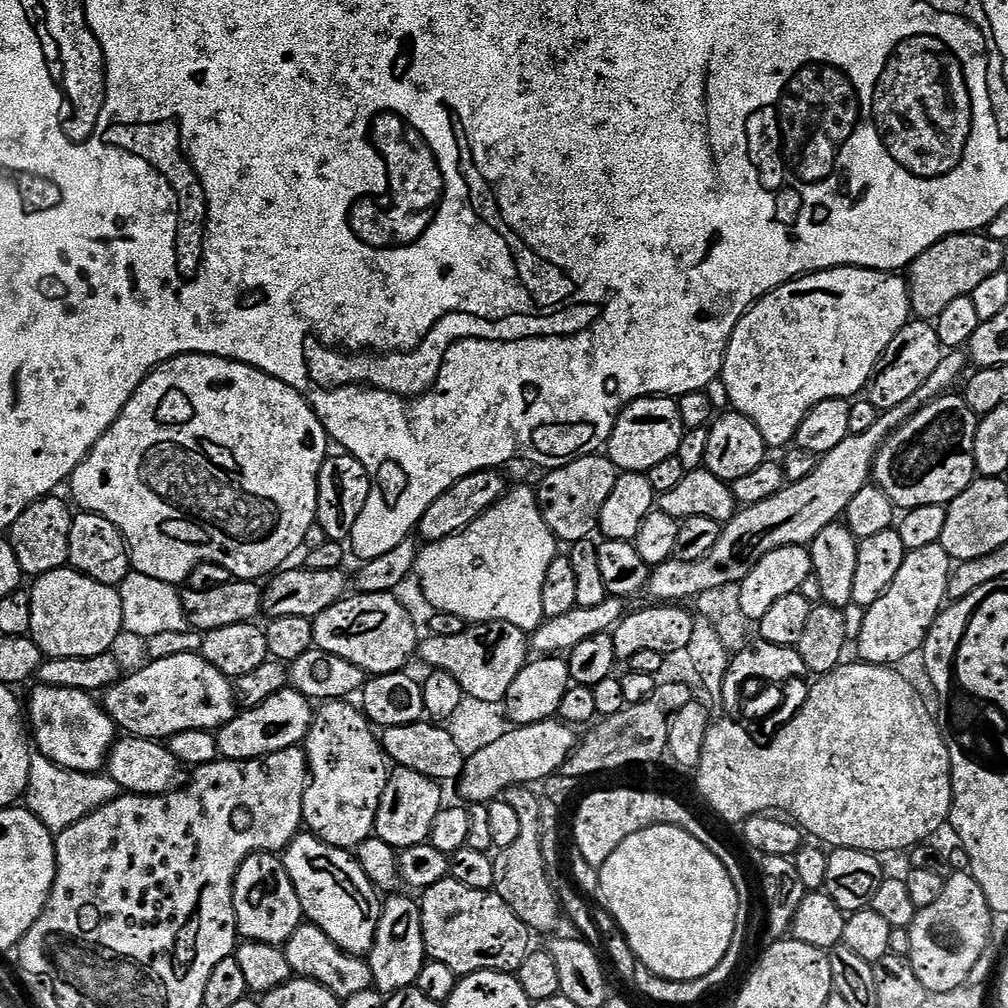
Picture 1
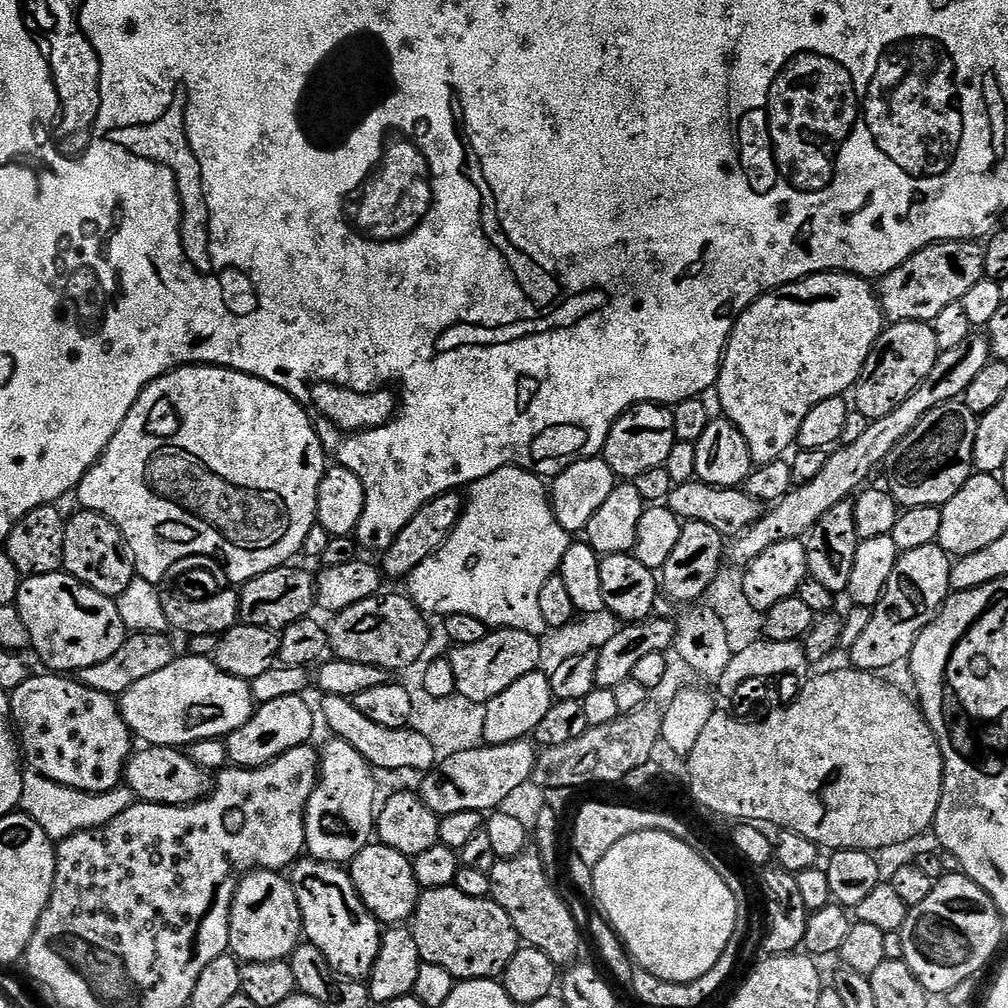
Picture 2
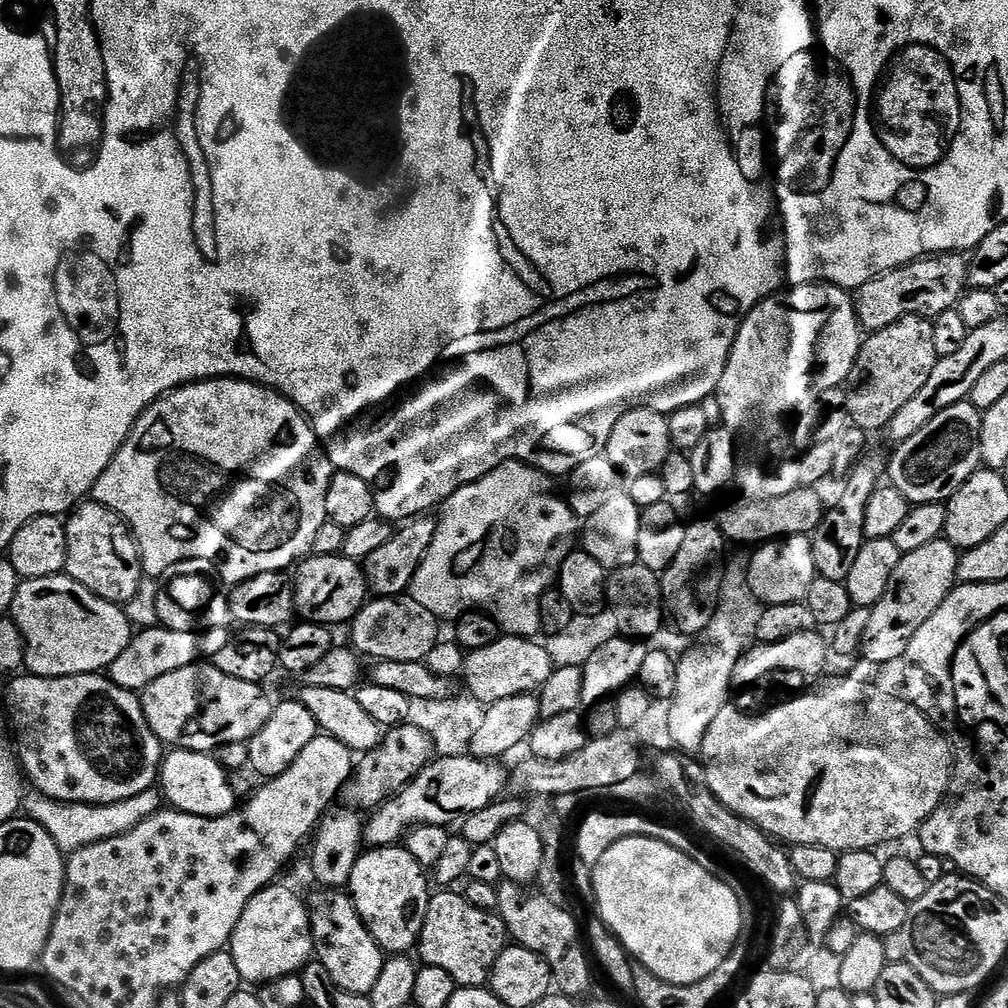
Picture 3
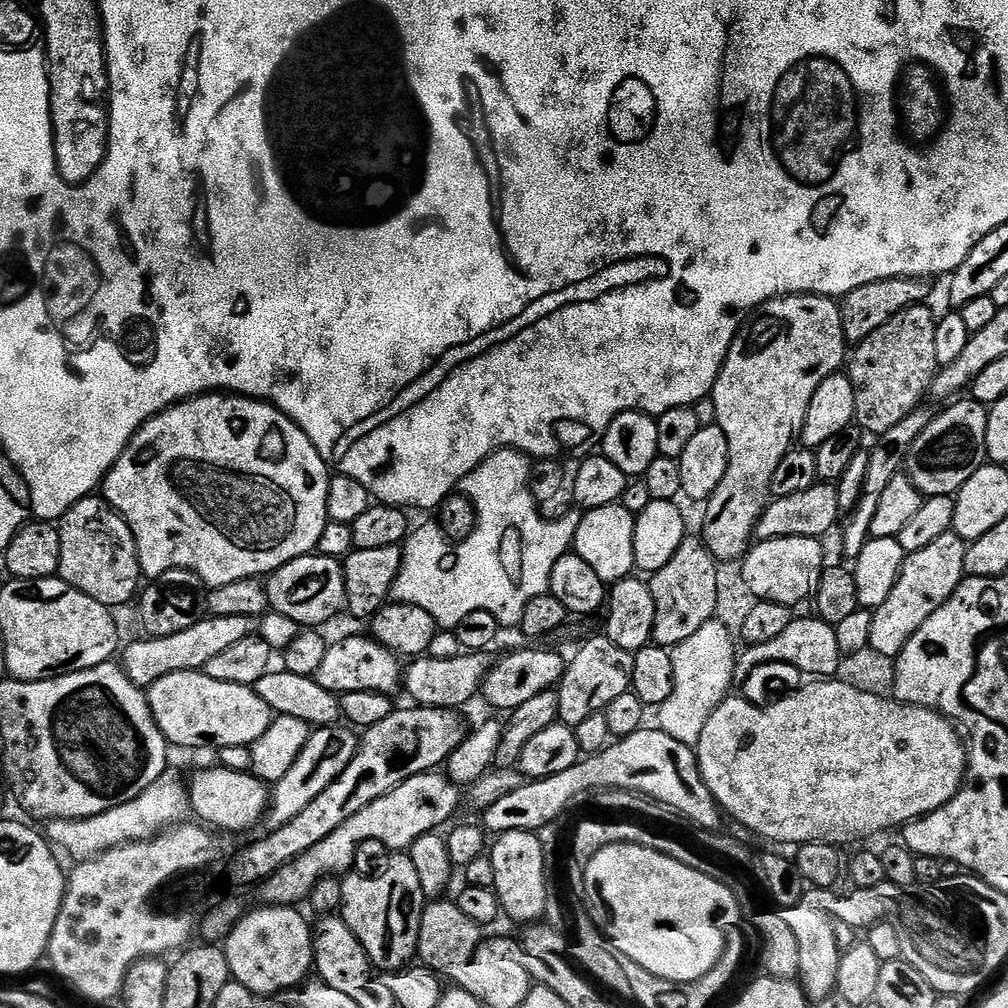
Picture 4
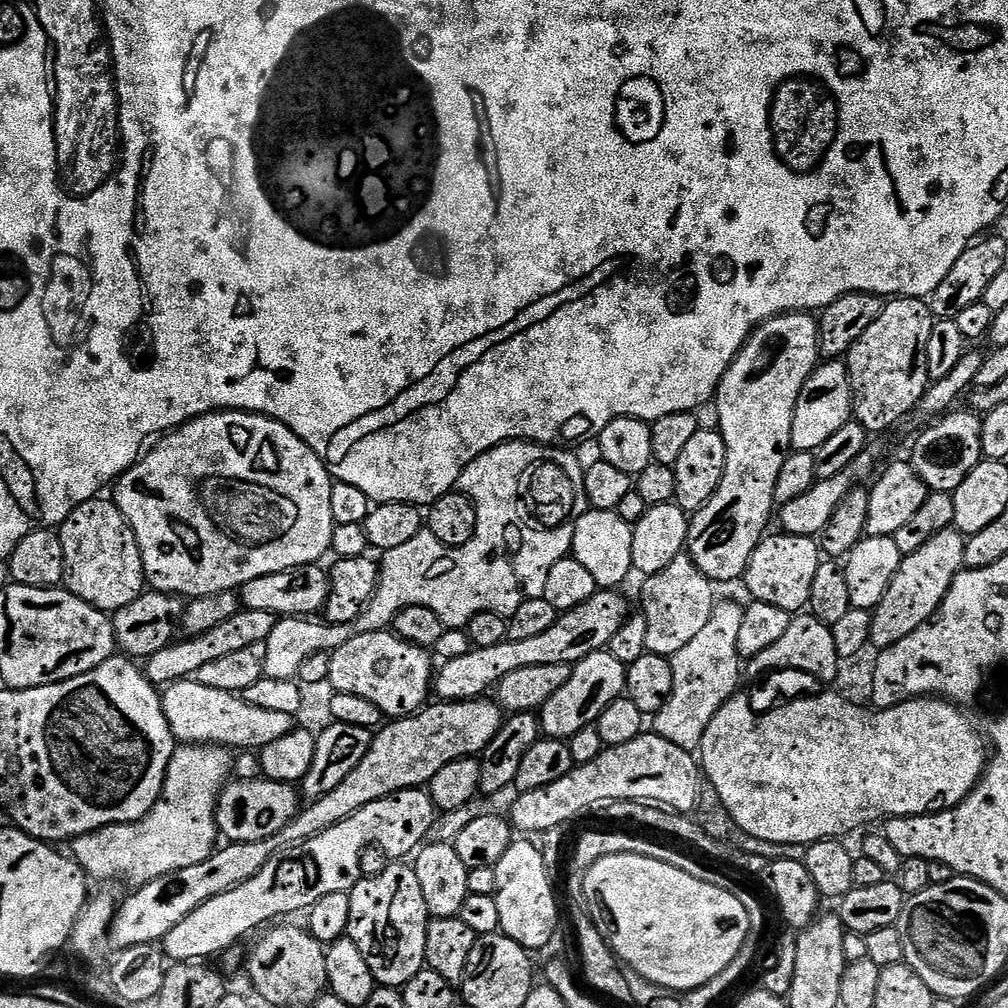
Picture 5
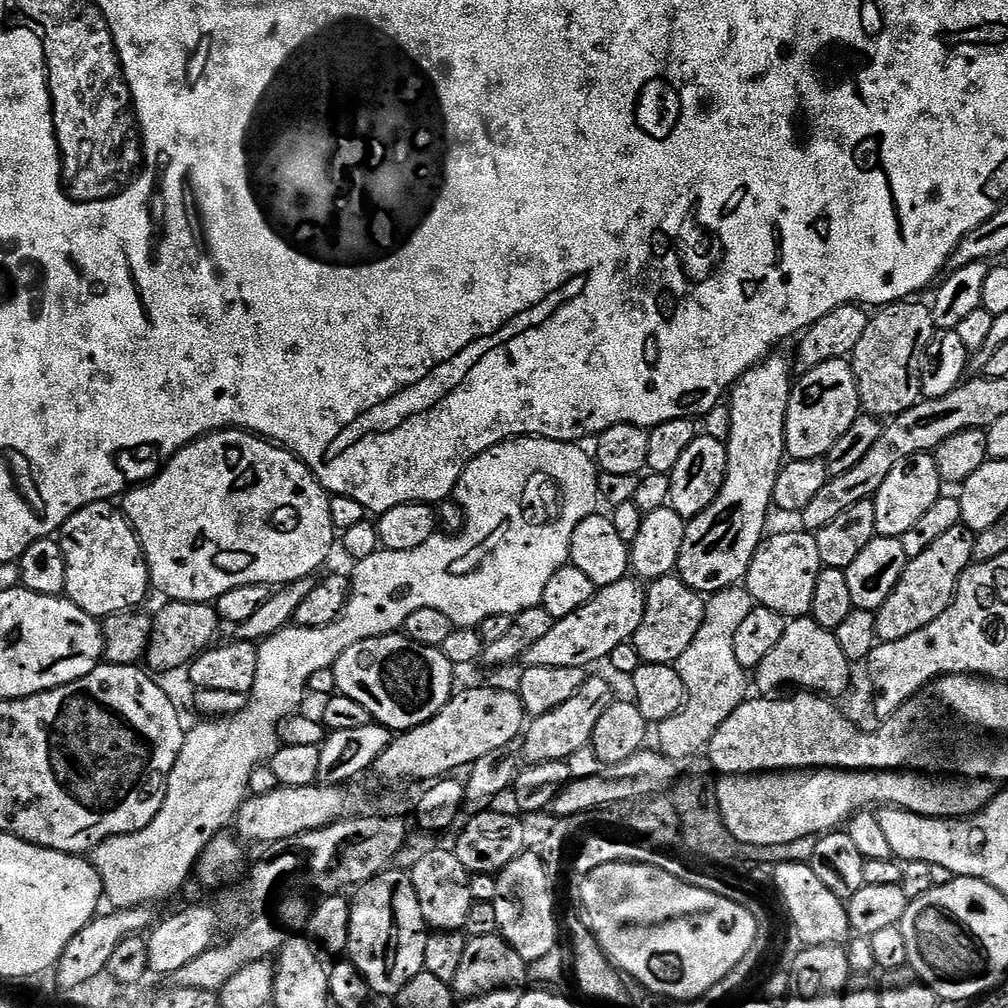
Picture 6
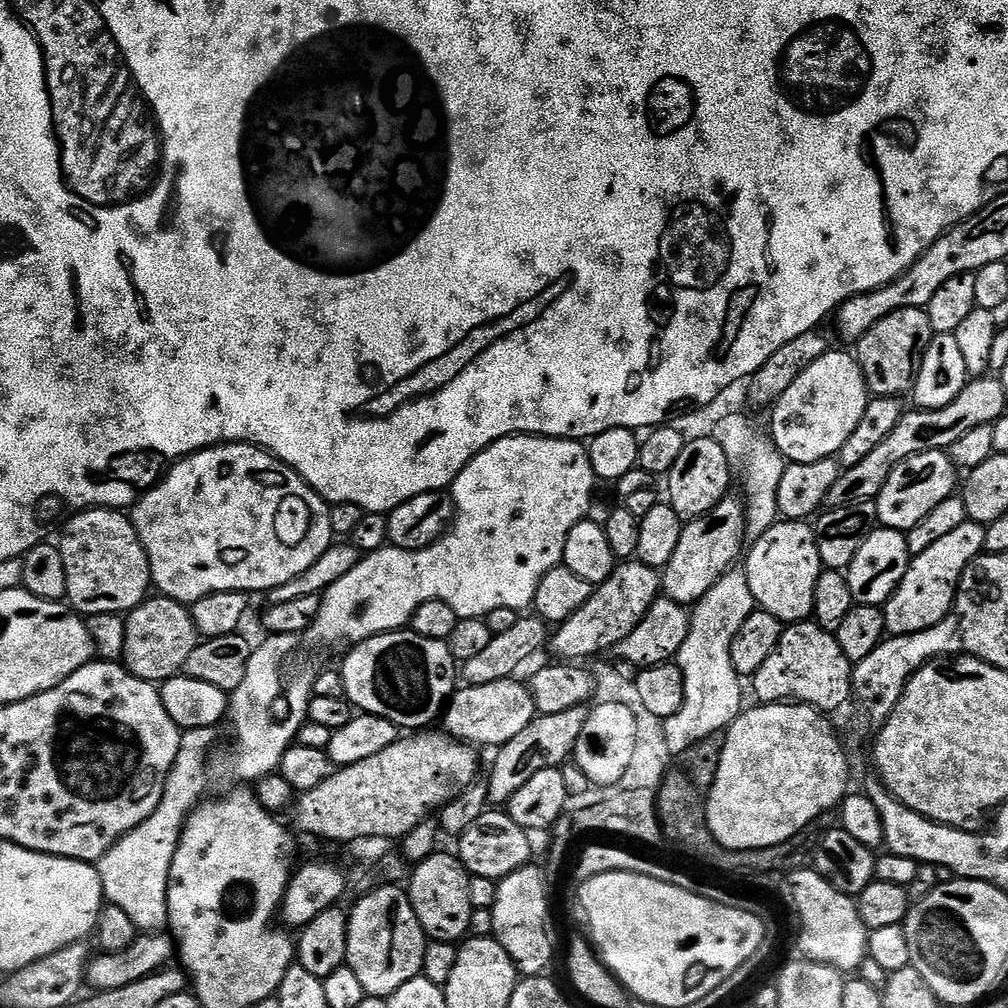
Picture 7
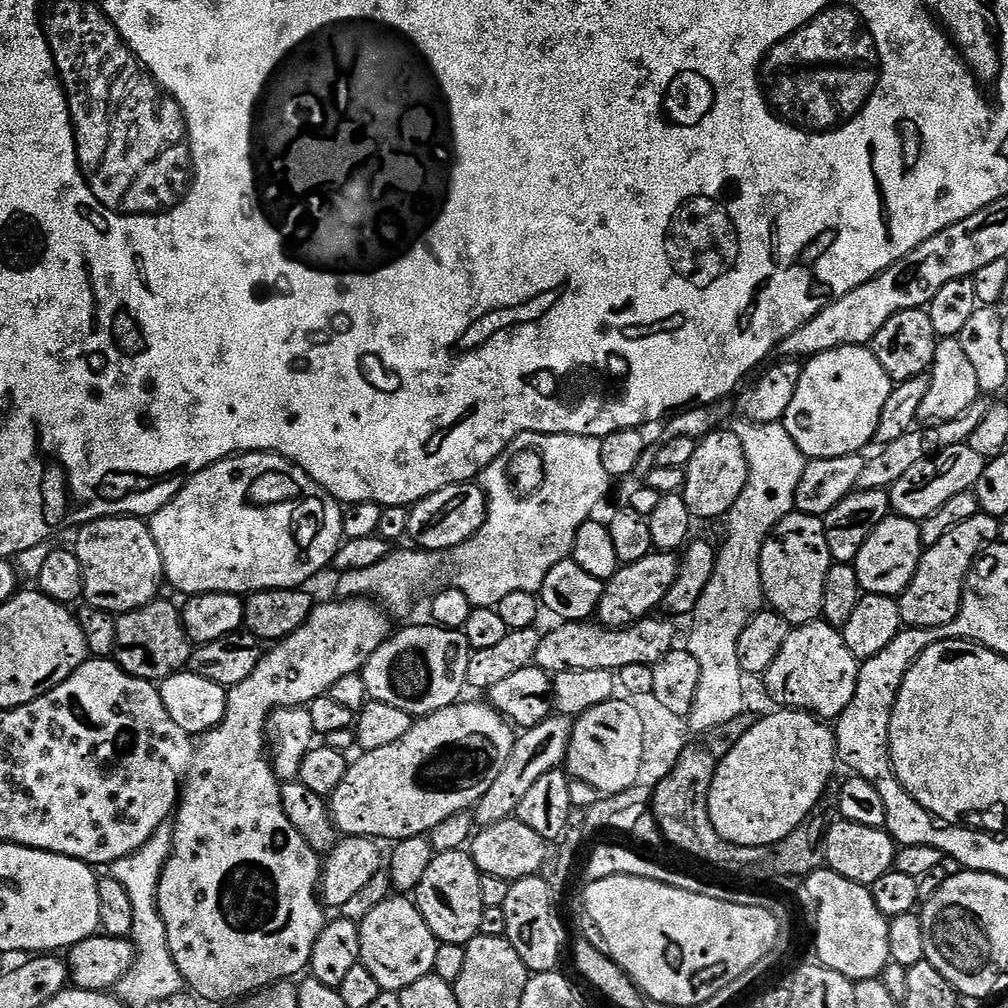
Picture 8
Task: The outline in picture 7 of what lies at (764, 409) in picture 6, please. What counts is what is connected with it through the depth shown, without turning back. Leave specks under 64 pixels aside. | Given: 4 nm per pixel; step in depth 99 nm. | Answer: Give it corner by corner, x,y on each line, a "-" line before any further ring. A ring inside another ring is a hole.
726,498
704,516
699,516
697,520
689,520
686,526
681,527
678,547
674,550
674,558
670,558
668,565
662,569
662,592
667,599
685,606
695,606
704,597
706,590
710,590
710,586
714,586
714,582
718,582
718,578
722,578
735,565
732,563
739,556
741,559
742,549
745,547
746,504
743,499
732,499

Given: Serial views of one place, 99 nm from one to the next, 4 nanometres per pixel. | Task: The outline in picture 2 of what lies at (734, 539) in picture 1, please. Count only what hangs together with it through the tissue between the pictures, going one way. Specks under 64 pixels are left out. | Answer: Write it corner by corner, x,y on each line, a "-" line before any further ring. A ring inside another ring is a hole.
984,334
968,336
966,342
962,342
962,346
954,346
954,350
941,352
934,370
930,370
930,374
918,386
918,390
914,390
914,394
910,394
910,398
906,398
902,406
886,414
886,418
871,421
866,434
862,434
858,442
837,447
829,455
828,461
816,478
793,487
788,495
771,505
760,520
754,522
754,526
750,526
742,535
735,537
733,544
736,545
733,548
731,545
730,556
741,562
747,562
758,558
762,550
770,550
770,546
778,542
799,540
807,536
812,527
820,521
822,514
830,510
830,506
838,506
838,502
849,499
865,487
864,479
879,464
881,467
887,461
888,455
896,449
898,442
902,442
902,438
906,438
906,434
910,434
910,430
914,430
914,426
918,426
918,422
922,422
922,418
926,418
930,410
951,400
960,400
970,382
974,382
975,376
981,372
982,366
988,364
989,359
990,345
987,335

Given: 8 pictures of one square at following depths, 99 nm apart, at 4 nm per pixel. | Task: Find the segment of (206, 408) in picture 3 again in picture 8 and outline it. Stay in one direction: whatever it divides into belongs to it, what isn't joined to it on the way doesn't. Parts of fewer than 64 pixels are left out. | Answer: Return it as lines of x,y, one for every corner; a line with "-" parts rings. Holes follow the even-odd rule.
246,452
239,456
227,456
224,460
214,462
206,466
206,470
196,472
187,477
177,487
176,496
166,506
158,509
150,517
152,524
152,544
156,547
155,555
158,557
159,567
162,569
162,576
169,580
178,591
188,596
201,596
203,592
231,592
233,594
251,594
263,592
269,588
295,588
304,586
311,576
316,576
324,567
330,564
330,548
328,552
328,528
324,525
324,504
316,496
307,496
290,477
276,468
263,468
265,453

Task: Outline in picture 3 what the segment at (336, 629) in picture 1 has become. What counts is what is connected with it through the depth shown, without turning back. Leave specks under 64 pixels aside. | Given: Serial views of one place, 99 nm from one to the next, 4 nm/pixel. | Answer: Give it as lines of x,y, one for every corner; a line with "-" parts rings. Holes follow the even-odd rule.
410,594
372,598
347,625
347,643
361,657
369,656
372,662
424,662
430,650
438,643
439,636
436,635
440,628
436,624
439,624
438,617
430,614
426,606
418,606

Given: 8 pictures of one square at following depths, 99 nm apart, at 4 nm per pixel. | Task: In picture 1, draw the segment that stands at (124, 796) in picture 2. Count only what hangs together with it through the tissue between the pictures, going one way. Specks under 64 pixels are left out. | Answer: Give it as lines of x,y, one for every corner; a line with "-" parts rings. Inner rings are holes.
36,754
30,762
28,789
24,792
22,800
28,811
34,814
34,818
42,822
42,826
49,828
53,834
59,834
62,830
74,826
74,822
94,814
94,810
114,802
121,795
122,789
110,775
66,770
46,757

